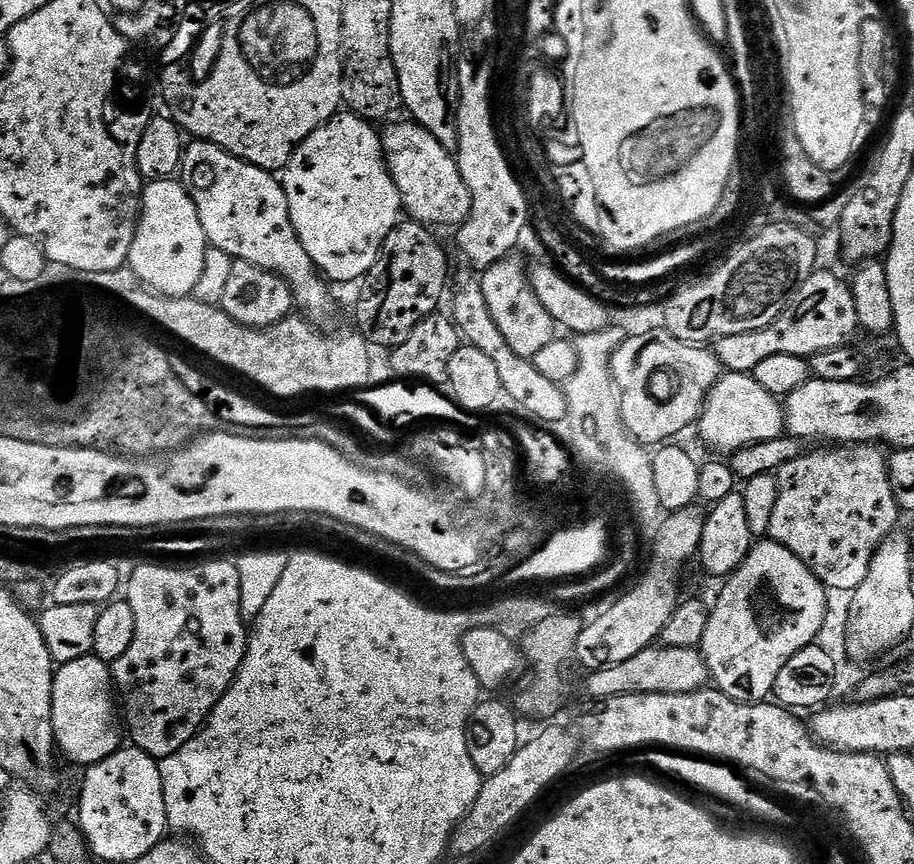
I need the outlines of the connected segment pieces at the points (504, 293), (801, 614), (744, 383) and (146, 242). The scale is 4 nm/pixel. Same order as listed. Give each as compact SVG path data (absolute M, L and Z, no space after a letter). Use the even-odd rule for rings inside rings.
M511 255L504 260L496 260L489 268L483 269L482 275L479 277L480 289L482 298L486 298L490 318L494 320L494 326L498 326L498 334L502 334L502 338L506 340L510 350L514 350L514 354L518 354L523 360L531 360L534 354L538 354L538 350L543 350L554 339L558 332L558 325L555 320L550 318L546 306L542 306L542 302L538 302L538 294L532 288L530 272L526 264L524 268L523 262L516 259L515 255Z
M770 538L753 543L746 559L723 584L716 605L711 605L706 634L702 634L698 650L704 656L711 683L719 692L743 704L759 704L772 696L772 687L782 666L786 666L798 650L817 643L816 635L823 630L828 616L830 592L804 563L786 550L786 546Z
M724 372L706 398L700 412L699 428L702 443L731 454L751 444L770 442L785 435L784 406L781 397L770 394L770 390L762 390L761 384L751 374Z
M179 179L145 183L140 221L136 224L127 263L143 287L169 298L191 297L198 286L198 278L202 278L202 262L209 246L198 210Z

